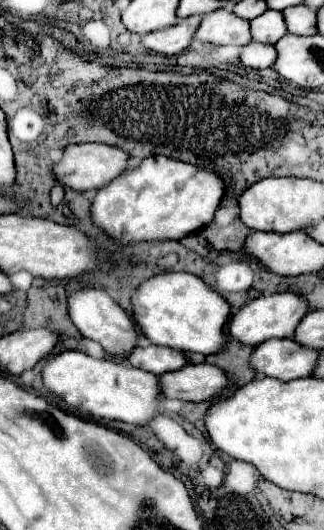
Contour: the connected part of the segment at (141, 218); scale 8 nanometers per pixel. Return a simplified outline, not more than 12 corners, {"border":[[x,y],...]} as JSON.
{"border":[[155,155],[99,189],[95,225],[123,243],[213,221],[219,173]]}

